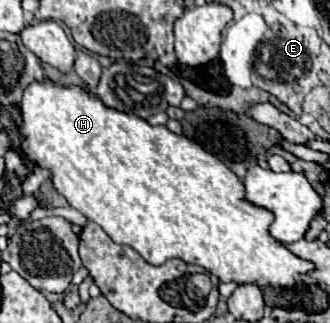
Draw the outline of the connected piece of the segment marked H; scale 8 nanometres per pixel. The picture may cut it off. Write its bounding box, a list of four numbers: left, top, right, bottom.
[20,79,312,289]

